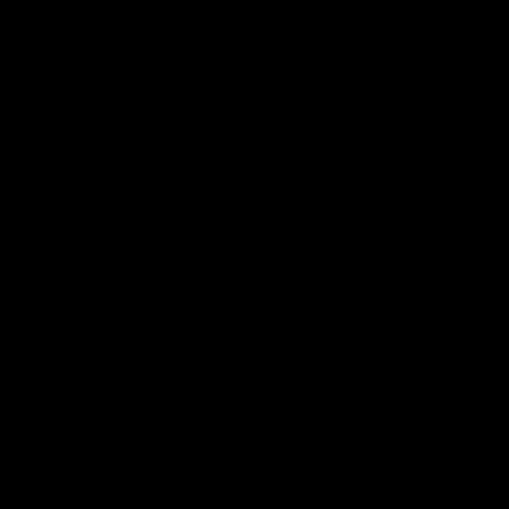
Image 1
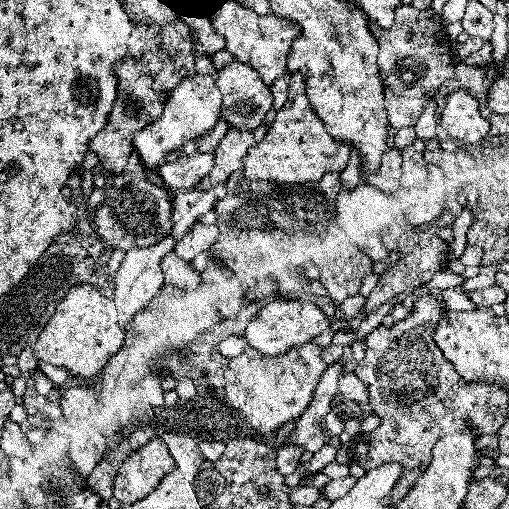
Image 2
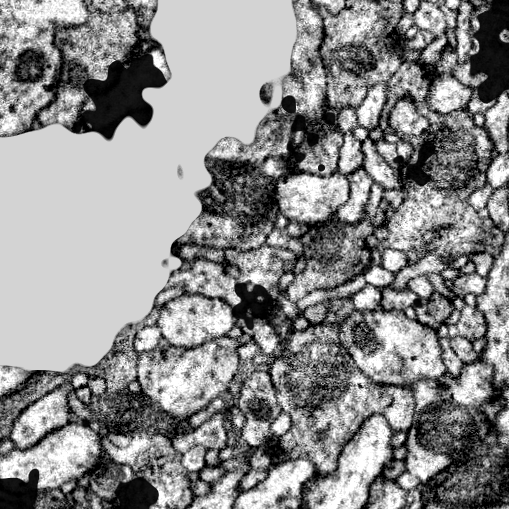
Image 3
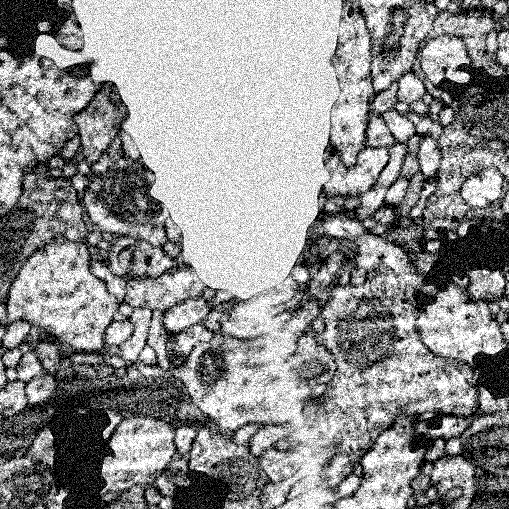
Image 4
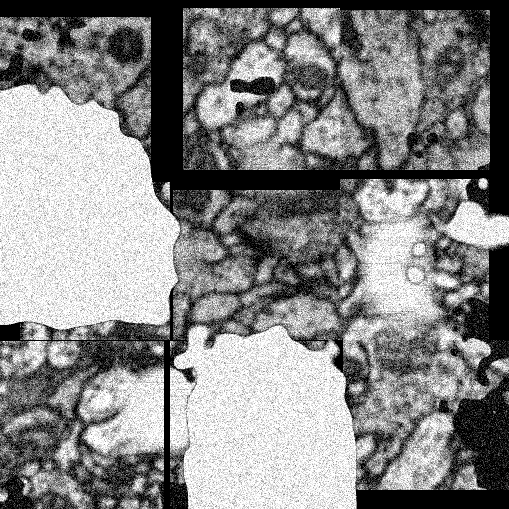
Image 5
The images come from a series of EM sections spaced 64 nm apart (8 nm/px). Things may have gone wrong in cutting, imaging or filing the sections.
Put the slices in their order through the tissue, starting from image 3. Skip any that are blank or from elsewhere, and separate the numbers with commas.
3, 2, 5, 4

